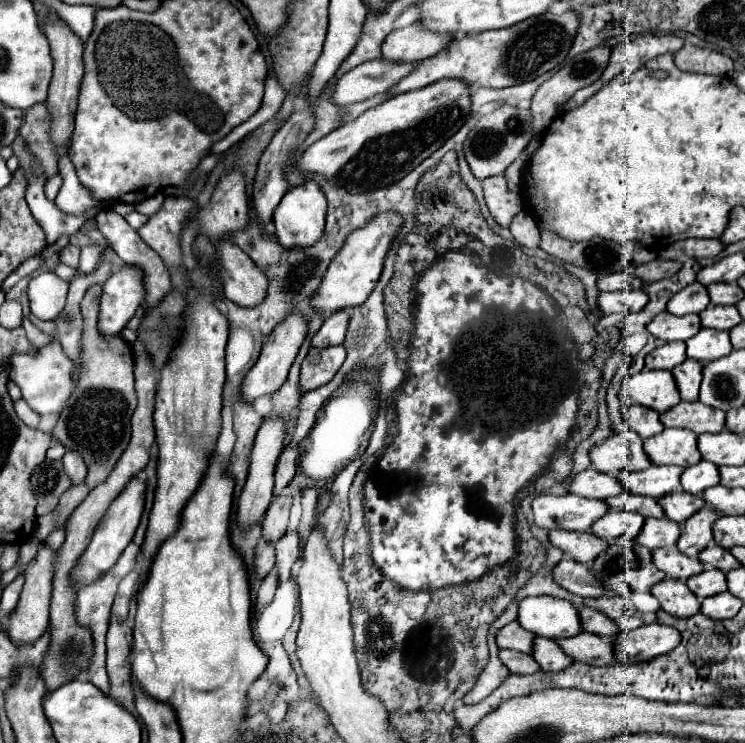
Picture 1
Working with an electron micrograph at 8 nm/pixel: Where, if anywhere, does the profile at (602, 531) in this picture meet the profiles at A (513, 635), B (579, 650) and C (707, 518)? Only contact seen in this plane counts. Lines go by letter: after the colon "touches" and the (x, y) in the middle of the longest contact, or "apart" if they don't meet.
A: apart
B: apart
C: apart

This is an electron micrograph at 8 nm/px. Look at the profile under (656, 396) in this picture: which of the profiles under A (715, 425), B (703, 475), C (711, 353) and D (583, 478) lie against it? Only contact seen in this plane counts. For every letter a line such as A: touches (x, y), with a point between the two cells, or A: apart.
A: touches (670, 407)
B: apart
C: apart
D: apart

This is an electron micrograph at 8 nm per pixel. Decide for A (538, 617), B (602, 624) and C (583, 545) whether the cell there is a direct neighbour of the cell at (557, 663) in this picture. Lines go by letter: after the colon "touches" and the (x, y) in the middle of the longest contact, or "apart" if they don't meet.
A: touches (546, 637)
B: apart
C: apart

